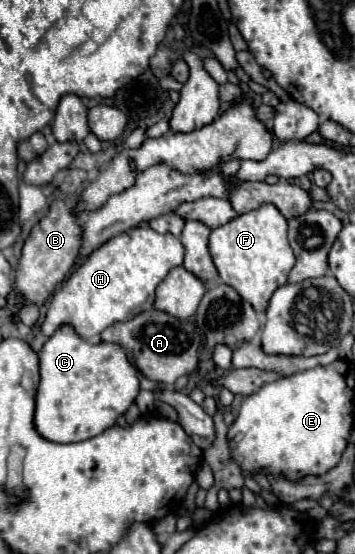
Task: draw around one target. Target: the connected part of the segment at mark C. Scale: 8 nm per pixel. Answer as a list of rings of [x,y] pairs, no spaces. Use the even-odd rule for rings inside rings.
[[[62,324],[40,350],[40,384],[34,428],[50,442],[82,442],[112,428],[140,392],[138,368],[118,344],[90,344],[72,326]]]

